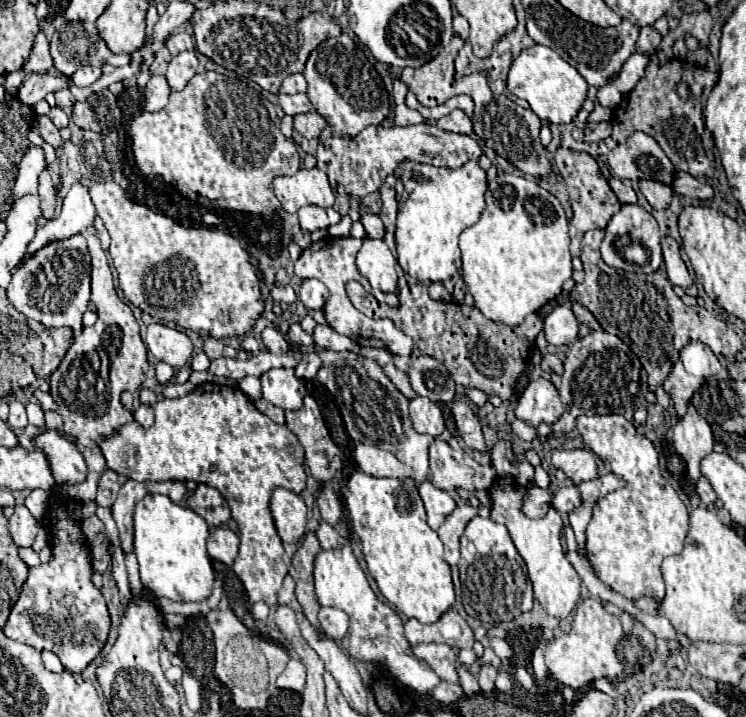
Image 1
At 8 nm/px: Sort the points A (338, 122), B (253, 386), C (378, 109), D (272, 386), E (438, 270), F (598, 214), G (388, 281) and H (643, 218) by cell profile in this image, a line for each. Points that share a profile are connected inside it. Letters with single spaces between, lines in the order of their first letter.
A C
B
D
E
F
G
H

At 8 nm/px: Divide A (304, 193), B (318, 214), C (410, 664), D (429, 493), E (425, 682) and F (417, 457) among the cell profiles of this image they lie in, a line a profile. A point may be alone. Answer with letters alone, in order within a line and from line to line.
A
B
C E
D
F

